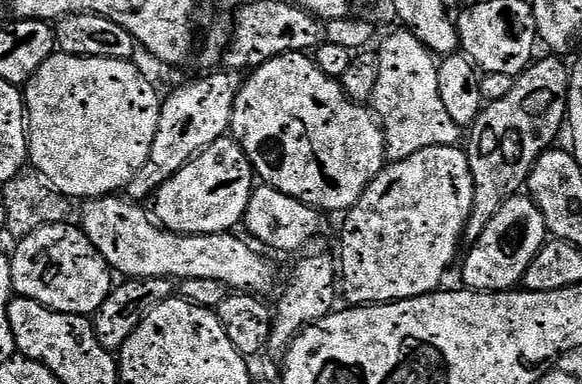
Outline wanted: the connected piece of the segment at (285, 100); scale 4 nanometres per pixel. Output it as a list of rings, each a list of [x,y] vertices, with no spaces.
[[[284,53],[280,57],[275,57],[266,63],[255,66],[243,78],[240,90],[236,96],[236,102],[234,103],[230,133],[231,136],[239,141],[242,151],[250,159],[255,176],[263,184],[273,185],[278,191],[282,191],[286,195],[290,195],[294,199],[298,199],[302,203],[311,205],[312,208],[321,211],[329,211],[328,209],[347,211],[352,209],[358,203],[360,196],[366,191],[366,187],[370,187],[372,180],[378,176],[386,164],[384,131],[375,112],[371,108],[365,107],[359,101],[351,101],[346,95],[343,84],[337,78],[326,75],[326,71],[322,71],[317,67],[315,60],[308,53]]]

